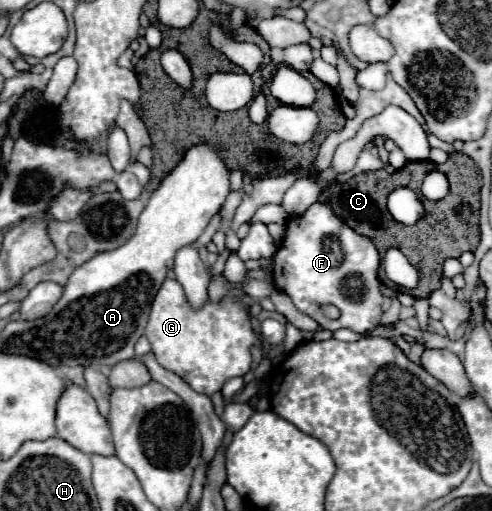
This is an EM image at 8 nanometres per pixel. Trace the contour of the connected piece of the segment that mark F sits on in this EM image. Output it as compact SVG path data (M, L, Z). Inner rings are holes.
M323 203L311 205L301 217L289 217L285 239L273 255L275 287L287 293L301 313L329 331L347 327L363 335L379 325L383 295L377 269L379 253L375 245L339 221L329 205ZM323 303L337 305L341 317L335 321L327 319L321 311Z

